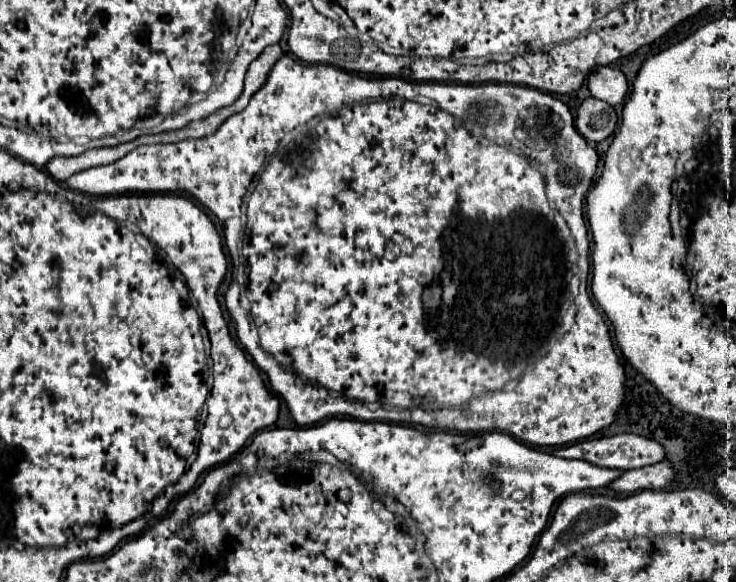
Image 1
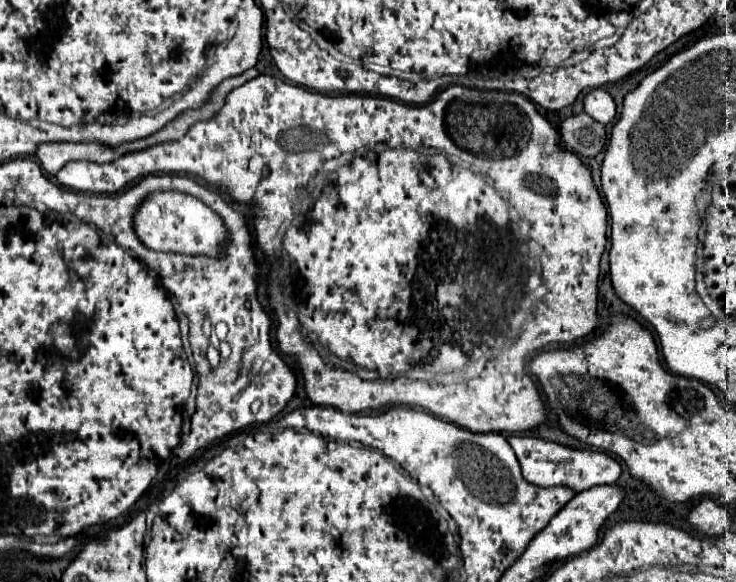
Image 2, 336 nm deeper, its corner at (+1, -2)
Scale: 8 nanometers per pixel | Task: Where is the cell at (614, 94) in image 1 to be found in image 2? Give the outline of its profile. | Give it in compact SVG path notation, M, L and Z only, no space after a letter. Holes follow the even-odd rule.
M594 88L584 96L584 112L602 124L608 124L616 116L614 98L604 88Z

